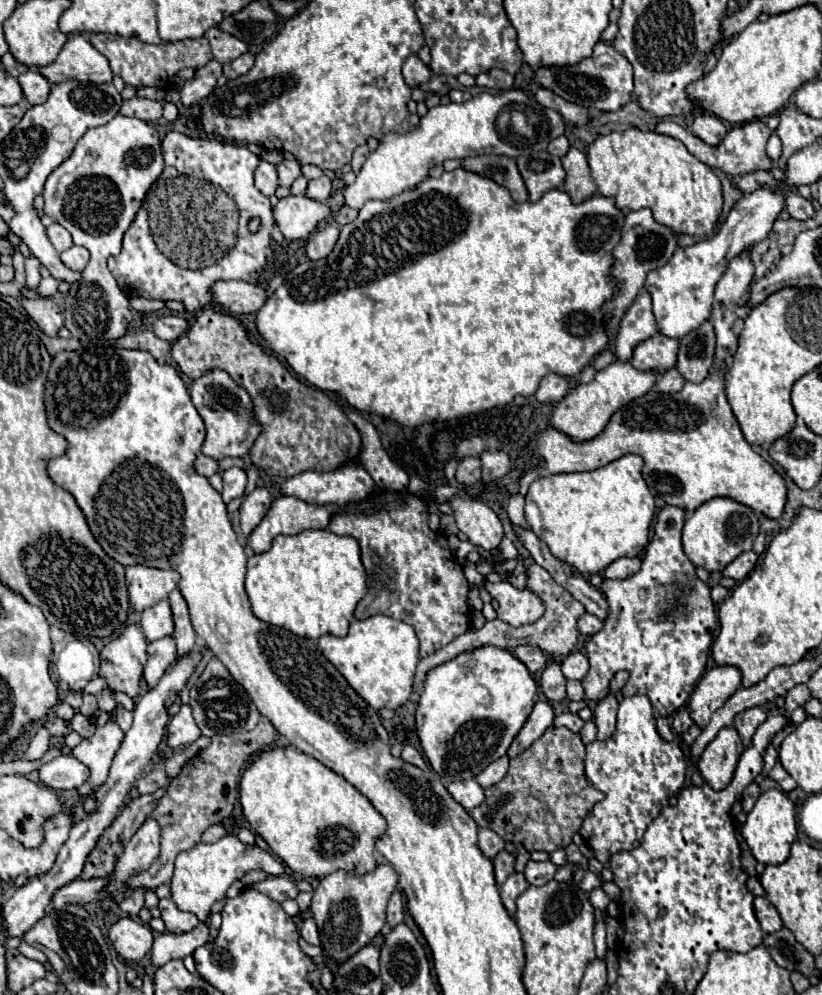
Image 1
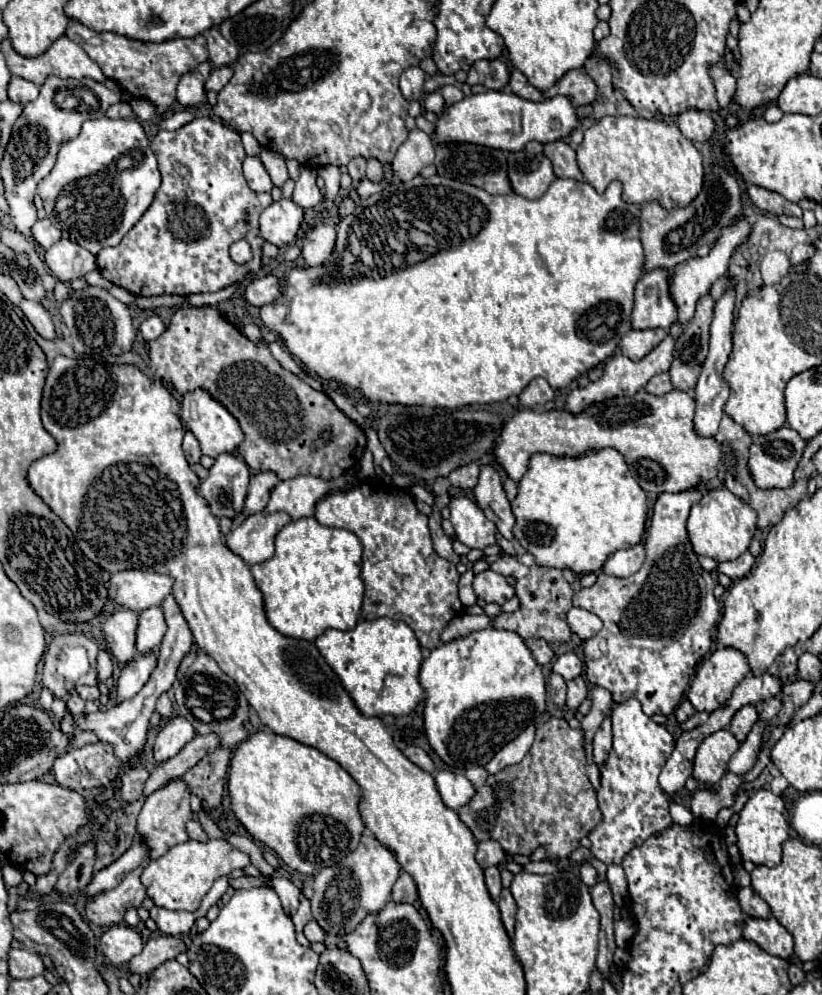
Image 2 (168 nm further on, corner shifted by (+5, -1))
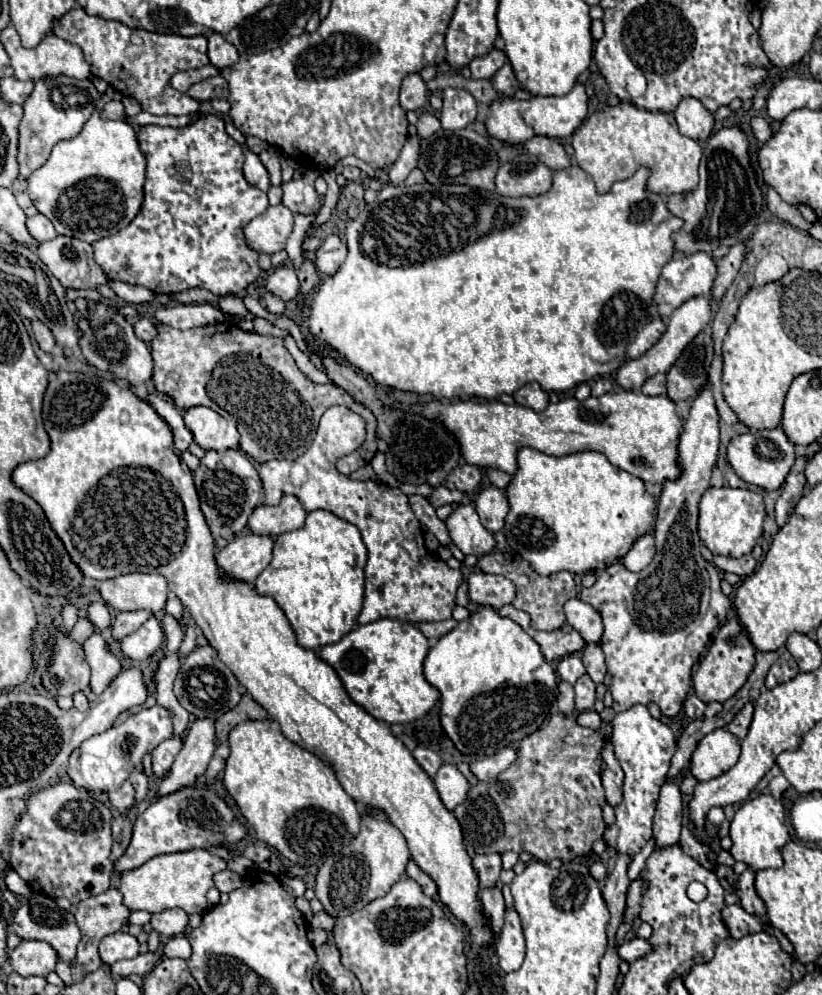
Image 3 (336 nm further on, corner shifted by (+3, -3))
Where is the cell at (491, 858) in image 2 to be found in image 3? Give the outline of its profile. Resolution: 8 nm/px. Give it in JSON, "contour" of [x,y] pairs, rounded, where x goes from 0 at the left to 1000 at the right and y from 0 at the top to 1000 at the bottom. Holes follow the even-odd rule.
{"contour":[[[588,858],[575,862],[575,870],[583,876],[583,888],[585,892],[592,892],[595,888],[605,888],[607,876],[609,876],[609,858]]]}

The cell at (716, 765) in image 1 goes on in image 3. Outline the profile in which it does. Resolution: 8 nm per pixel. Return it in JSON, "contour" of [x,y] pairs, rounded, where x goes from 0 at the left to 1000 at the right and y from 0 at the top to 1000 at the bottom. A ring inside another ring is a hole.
{"contour":[[[882,732],[863,736],[841,760],[841,778],[850,784],[865,784],[897,768],[901,758],[899,744]]]}

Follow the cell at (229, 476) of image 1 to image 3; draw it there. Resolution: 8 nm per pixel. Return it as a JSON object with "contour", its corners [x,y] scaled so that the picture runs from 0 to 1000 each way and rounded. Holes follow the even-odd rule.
{"contour":[[[254,452],[252,458],[245,462],[245,468],[237,472],[237,488],[245,501],[245,513],[252,521],[259,539],[281,541],[291,537],[300,529],[305,515],[315,507],[320,507],[318,480],[305,462],[291,452]]]}

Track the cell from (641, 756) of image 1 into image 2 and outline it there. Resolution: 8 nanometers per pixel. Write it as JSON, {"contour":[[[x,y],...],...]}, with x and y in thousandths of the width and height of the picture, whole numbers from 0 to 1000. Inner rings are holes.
{"contour":[[[775,702],[751,708],[743,715],[746,749],[741,764],[731,774],[731,792],[726,794],[729,812],[734,816],[731,828],[717,838],[719,856],[731,866],[755,868],[758,862],[790,840],[819,828],[814,818],[814,800],[802,792],[799,780],[821,752],[819,740],[809,730],[792,724],[780,714]]]}

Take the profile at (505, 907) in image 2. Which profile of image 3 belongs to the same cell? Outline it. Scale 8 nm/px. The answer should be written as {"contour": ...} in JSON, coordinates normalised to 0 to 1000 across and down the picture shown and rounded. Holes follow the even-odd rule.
{"contour":[[[614,915],[614,929],[605,945],[605,965],[612,977],[624,977],[636,969],[639,943],[629,915]]]}

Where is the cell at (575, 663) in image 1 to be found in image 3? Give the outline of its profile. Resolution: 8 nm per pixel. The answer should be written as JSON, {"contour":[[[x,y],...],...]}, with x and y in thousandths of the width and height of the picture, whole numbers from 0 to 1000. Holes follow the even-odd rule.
{"contour":[[[685,659],[678,667],[678,677],[682,683],[700,687],[702,681],[707,681],[712,677],[712,669],[704,659]]]}

